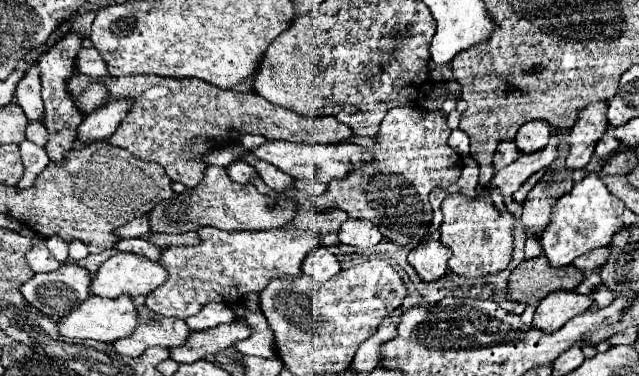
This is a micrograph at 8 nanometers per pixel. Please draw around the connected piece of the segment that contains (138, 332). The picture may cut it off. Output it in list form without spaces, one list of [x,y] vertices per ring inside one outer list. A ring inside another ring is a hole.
[[[134,301],[138,309],[138,325],[134,333],[126,339],[114,341],[112,347],[116,353],[126,355],[126,357],[138,357],[142,355],[148,347],[180,347],[190,335],[190,329],[184,321],[176,321],[174,317],[162,317],[154,311],[150,311],[144,303]]]

